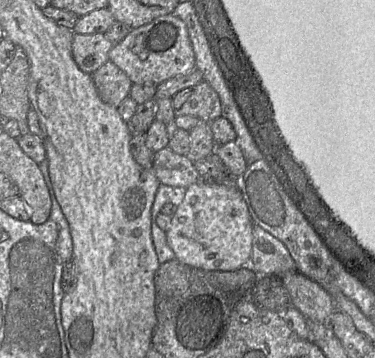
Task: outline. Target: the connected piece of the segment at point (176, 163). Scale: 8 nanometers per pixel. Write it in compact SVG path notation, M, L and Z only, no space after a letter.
M168 146L154 152L152 166L160 184L185 187L201 179L193 162L186 155L173 152Z

